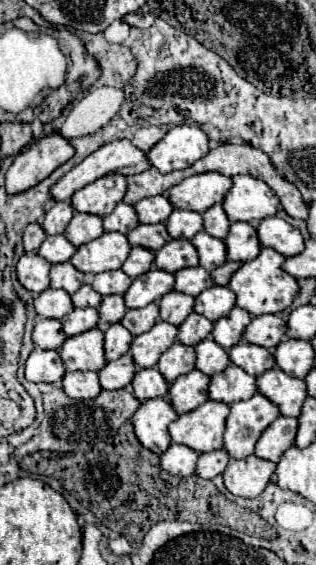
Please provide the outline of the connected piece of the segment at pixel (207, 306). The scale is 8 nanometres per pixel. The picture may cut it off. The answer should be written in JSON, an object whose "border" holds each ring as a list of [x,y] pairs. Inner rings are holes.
{"border":[[[212,286],[196,296],[194,312],[216,322],[218,318],[226,316],[234,308],[234,304],[236,304],[236,294],[228,286]]]}

